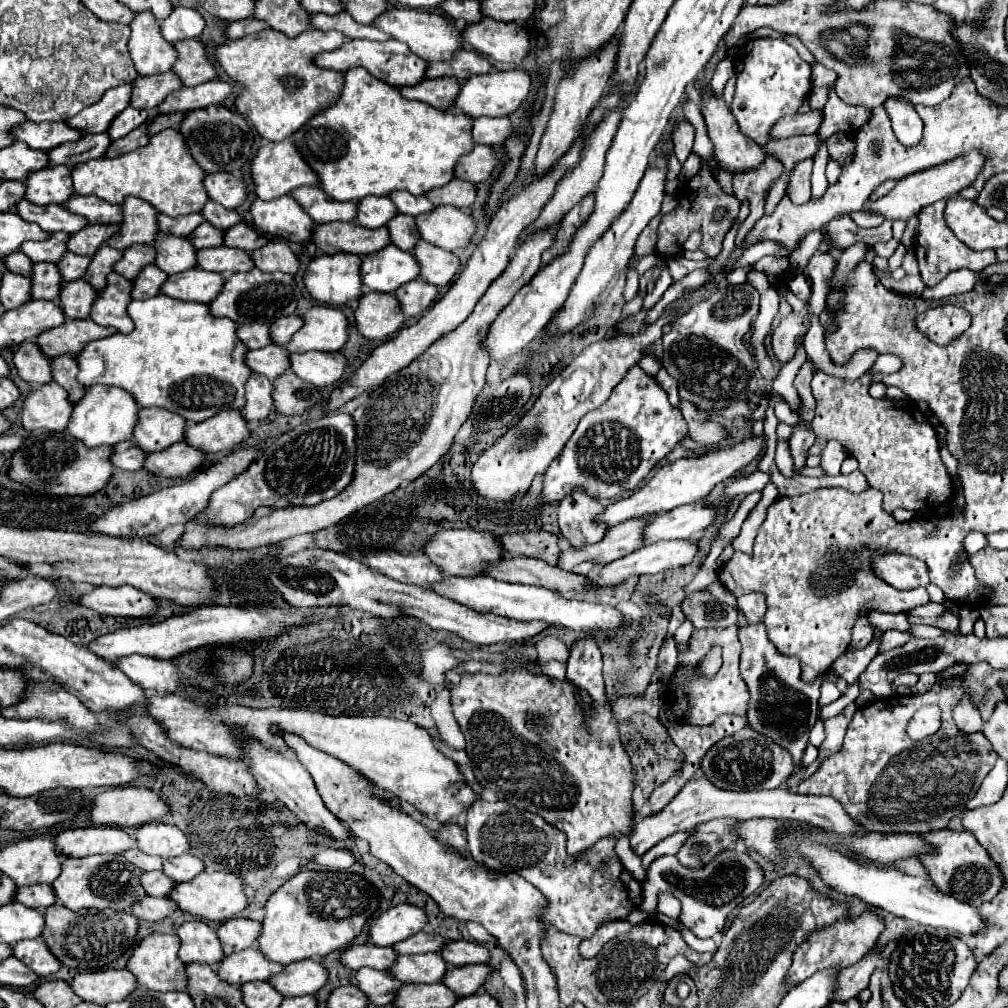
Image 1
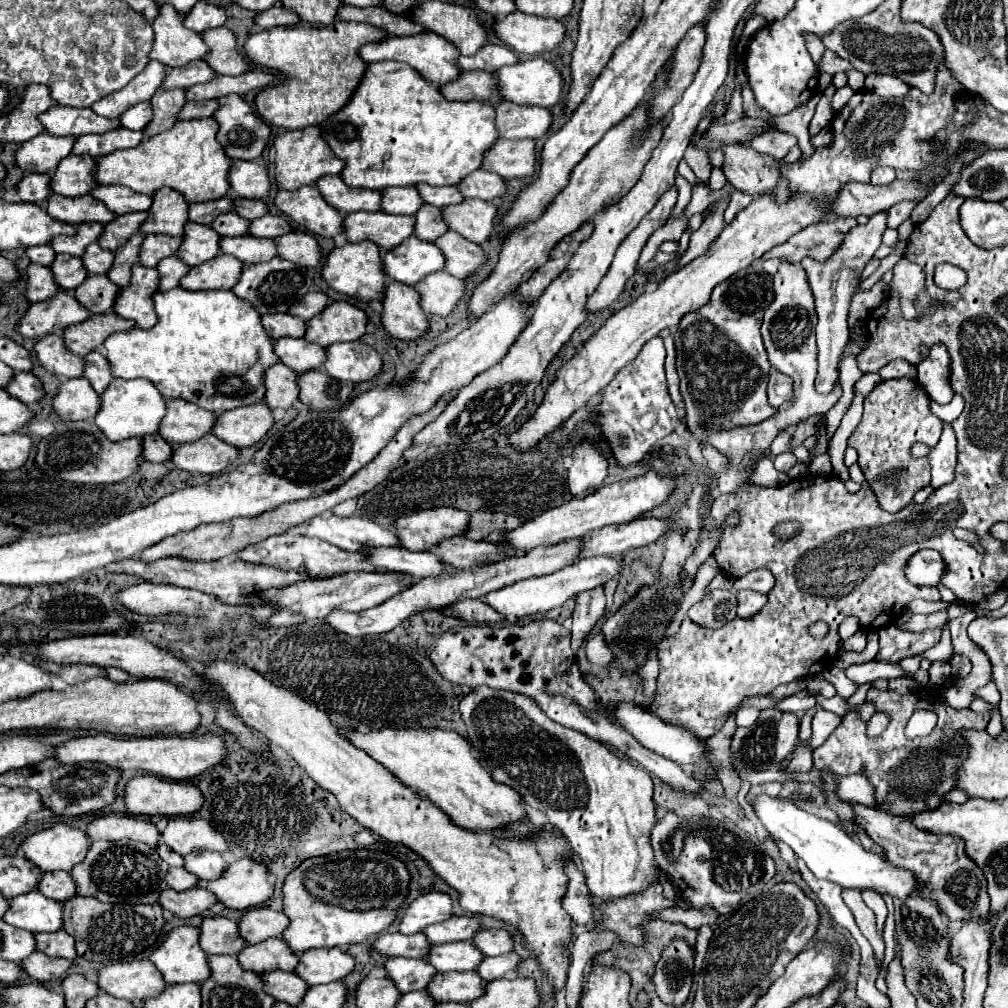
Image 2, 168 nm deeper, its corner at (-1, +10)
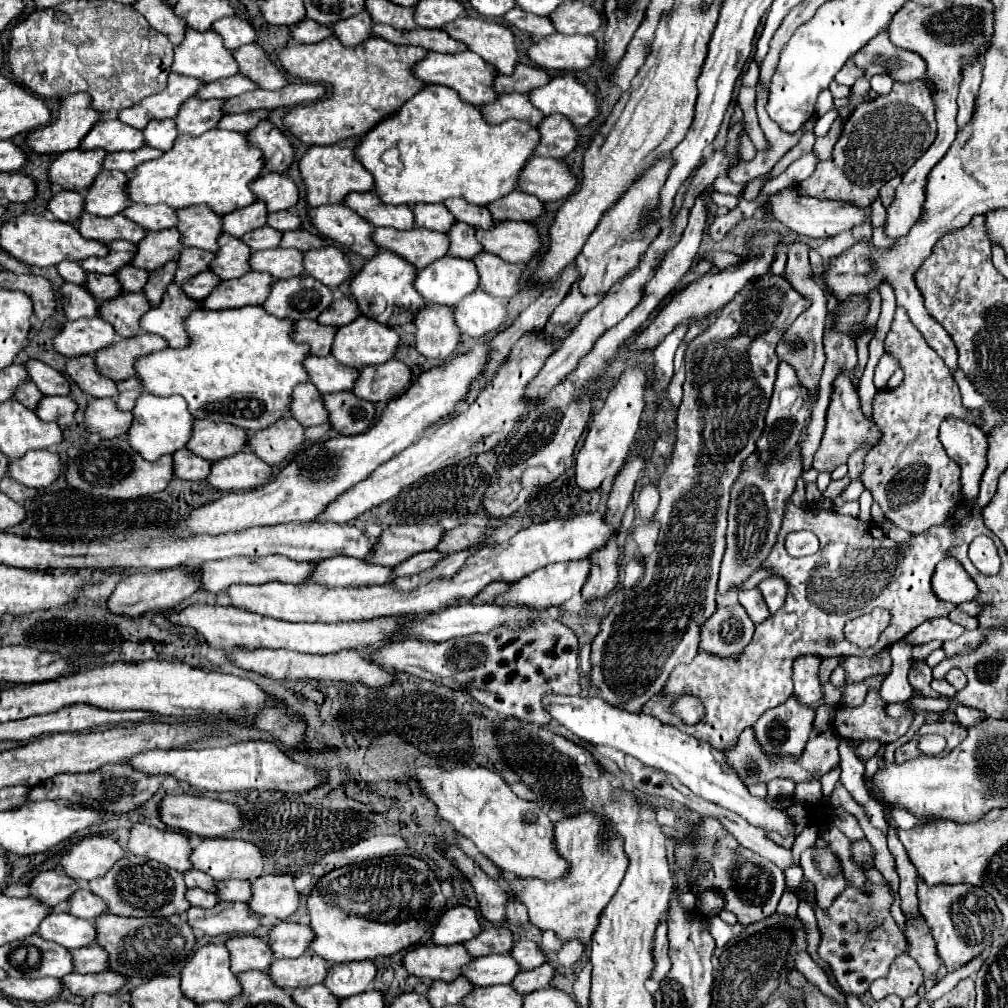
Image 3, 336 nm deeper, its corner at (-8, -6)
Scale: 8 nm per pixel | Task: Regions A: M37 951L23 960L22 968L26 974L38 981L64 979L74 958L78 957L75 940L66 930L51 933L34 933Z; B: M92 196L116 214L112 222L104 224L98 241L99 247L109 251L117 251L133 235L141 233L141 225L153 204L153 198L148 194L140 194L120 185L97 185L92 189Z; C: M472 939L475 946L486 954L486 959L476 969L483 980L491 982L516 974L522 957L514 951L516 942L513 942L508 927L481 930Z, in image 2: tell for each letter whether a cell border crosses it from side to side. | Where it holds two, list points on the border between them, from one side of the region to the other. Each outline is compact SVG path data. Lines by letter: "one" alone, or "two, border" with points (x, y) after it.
A: two, border (37, 951), (55, 956), (72, 960)
B: two, border (147, 211), (132, 211), (116, 215)
C: two, border (513, 951), (499, 954), (486, 957)

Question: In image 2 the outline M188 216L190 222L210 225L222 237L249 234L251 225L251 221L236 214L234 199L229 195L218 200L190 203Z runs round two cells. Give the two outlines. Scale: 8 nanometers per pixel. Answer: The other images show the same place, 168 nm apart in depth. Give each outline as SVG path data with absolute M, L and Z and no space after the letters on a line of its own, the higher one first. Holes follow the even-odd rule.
M225 195L223 198L218 198L218 200L190 203L188 216L190 222L210 225L216 216L231 211L236 212L234 199L229 195Z
M233 211L216 216L210 224L211 228L222 237L238 237L249 234L250 225L251 221Z

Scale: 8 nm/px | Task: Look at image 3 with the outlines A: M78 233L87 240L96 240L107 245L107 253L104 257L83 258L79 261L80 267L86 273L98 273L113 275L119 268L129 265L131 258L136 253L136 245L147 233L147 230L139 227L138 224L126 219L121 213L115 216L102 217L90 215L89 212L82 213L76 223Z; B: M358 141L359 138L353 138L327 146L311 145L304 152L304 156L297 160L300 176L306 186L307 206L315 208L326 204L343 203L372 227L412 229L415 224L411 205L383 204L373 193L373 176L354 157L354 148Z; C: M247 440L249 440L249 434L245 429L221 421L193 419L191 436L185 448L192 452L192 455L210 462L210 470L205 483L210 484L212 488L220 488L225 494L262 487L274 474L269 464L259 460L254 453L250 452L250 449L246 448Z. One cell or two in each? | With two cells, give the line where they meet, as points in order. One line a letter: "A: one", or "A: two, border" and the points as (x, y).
A: two, border (106, 244), (113, 239), (126, 239), (135, 245)
B: two, border (372, 191), (352, 191), (342, 200), (343, 202)
C: two, border (245, 449), (213, 460), (210, 463)

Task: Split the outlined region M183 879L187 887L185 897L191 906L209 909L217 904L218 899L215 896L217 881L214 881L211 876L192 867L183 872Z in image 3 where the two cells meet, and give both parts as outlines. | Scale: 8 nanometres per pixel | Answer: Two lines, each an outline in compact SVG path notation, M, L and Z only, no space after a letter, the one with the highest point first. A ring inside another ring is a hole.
M194 867L183 872L183 879L187 889L200 888L207 892L217 892L217 881L214 881L211 876L207 876L206 873L195 870Z
M190 888L185 892L185 897L191 906L199 906L201 908L213 908L217 904L218 899L213 892L207 892L200 888Z

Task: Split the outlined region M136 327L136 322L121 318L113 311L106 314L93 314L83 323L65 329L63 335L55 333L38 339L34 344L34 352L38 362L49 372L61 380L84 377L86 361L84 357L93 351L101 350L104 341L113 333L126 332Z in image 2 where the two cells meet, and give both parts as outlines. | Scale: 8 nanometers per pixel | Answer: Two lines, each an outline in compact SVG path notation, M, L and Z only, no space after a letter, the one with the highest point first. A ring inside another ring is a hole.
M113 311L93 314L83 323L70 326L63 333L65 346L73 354L87 357L93 351L101 350L104 341L113 333L126 332L136 327L136 322L121 318Z
M49 334L34 344L38 362L61 380L84 377L86 361L65 346L61 334Z

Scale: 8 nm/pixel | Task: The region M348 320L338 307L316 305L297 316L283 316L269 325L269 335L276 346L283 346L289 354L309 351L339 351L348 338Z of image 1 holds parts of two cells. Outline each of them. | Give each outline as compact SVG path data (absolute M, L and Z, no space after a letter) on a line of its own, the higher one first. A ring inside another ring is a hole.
M316 305L300 314L302 327L285 345L289 354L339 351L348 338L348 320L338 307Z
M296 314L291 316L283 316L278 318L277 321L269 325L269 335L276 346L285 347L289 340L293 338L293 334L302 327L302 319Z

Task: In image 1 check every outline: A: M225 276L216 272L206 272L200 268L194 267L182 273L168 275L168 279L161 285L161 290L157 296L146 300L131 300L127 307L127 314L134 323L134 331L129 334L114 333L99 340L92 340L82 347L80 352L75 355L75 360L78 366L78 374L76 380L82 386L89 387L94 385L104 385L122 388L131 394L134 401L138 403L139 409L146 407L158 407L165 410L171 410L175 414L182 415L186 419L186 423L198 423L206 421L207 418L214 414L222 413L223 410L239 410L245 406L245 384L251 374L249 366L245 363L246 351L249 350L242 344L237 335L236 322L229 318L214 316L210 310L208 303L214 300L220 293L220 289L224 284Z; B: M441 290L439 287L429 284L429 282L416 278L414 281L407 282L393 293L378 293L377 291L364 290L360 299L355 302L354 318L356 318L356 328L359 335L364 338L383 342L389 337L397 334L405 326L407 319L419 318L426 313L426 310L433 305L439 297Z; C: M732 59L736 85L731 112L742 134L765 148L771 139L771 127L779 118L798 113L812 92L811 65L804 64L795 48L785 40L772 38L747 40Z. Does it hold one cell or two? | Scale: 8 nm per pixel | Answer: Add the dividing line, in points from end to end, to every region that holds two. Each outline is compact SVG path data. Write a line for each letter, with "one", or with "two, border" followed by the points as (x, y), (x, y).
A: two, border (158, 293), (184, 301), (198, 301), (206, 305)
B: two, border (393, 293), (400, 306), (401, 314), (406, 319)
C: one

